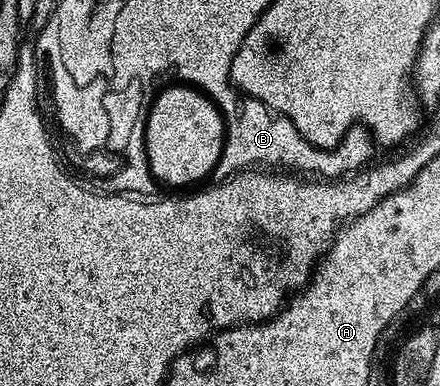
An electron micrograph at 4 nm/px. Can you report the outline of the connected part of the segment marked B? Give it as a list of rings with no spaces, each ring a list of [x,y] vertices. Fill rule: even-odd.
[[[247,99],[245,103],[246,109],[243,110],[242,117],[231,128],[229,125],[228,131],[225,133],[222,142],[222,153],[212,173],[215,181],[229,180],[230,177],[238,175],[239,172],[253,169],[255,166],[265,166],[270,170],[285,170],[290,174],[306,174],[302,172],[311,172],[314,178],[342,178],[358,170],[358,160],[362,160],[362,148],[371,148],[376,144],[373,135],[354,136],[354,140],[347,140],[343,136],[341,144],[333,150],[317,148],[312,142],[304,139],[300,134],[300,130],[296,130],[296,126],[288,117],[279,116],[278,113],[271,112],[259,100]]]

